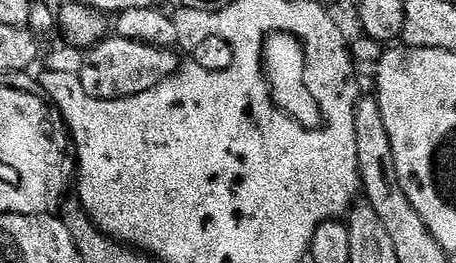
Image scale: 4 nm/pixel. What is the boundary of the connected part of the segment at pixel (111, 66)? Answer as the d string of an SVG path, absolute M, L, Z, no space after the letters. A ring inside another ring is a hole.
M115 36L102 40L84 55L82 70L78 76L89 97L122 100L128 96L143 94L159 86L159 82L177 75L179 63L177 64L177 56L173 53L176 51L172 47L146 43L140 38L124 40L121 36Z

